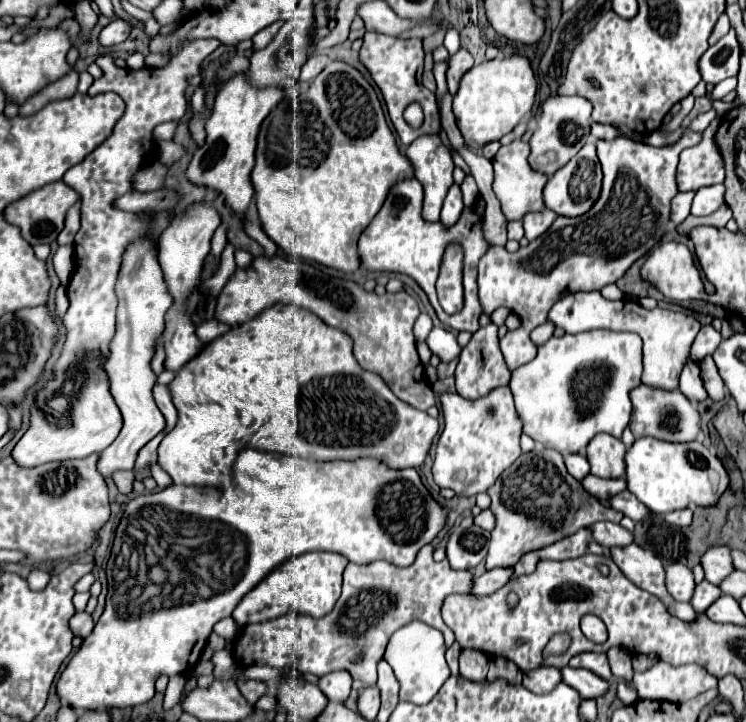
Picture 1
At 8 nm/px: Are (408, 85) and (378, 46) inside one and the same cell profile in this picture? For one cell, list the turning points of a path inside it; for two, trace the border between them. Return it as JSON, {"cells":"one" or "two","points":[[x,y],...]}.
{"cells":"one","points":[[403,77],[385,67]]}

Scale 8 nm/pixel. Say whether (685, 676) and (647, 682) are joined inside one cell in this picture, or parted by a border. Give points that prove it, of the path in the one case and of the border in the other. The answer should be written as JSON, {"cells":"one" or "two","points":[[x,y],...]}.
{"cells":"one","points":[[666,683]]}

